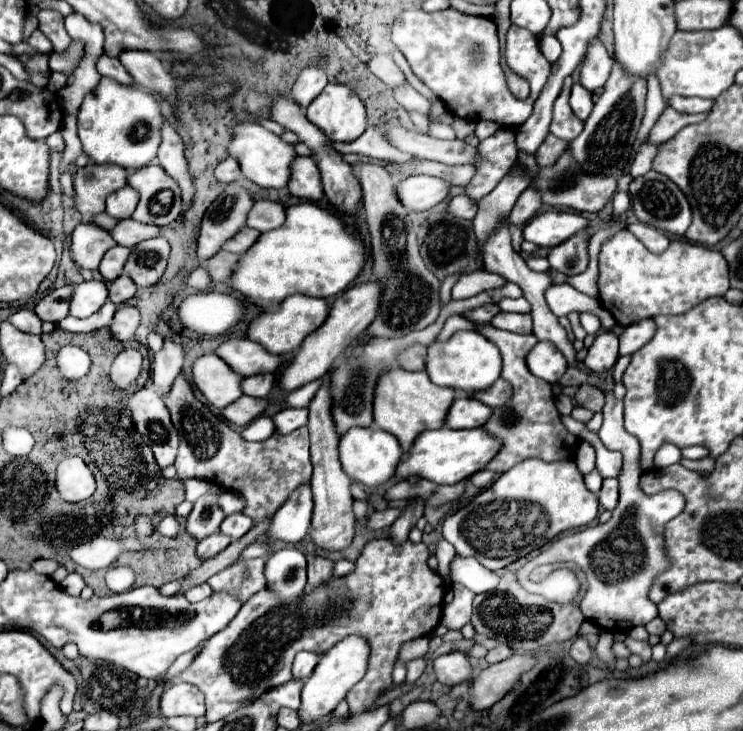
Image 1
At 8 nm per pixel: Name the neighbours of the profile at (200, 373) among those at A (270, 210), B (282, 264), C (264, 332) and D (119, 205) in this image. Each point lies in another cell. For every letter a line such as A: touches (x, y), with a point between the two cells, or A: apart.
A: apart
B: apart
C: apart
D: apart

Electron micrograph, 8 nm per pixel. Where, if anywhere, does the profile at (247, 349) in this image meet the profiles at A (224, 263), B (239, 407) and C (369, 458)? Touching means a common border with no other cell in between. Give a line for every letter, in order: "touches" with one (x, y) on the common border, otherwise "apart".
A: apart
B: apart
C: apart

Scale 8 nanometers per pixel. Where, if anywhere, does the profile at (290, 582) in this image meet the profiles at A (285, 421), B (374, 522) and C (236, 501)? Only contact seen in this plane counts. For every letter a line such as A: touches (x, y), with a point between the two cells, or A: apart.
A: apart
B: apart
C: apart

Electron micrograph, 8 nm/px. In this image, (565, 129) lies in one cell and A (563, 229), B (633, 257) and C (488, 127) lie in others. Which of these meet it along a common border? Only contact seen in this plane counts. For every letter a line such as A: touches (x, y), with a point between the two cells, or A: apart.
A: apart
B: apart
C: apart

